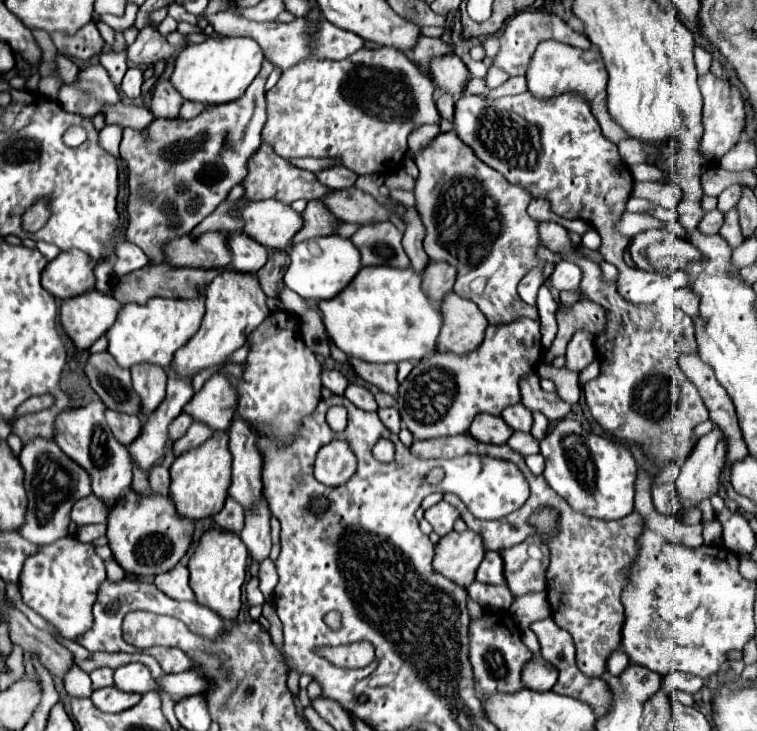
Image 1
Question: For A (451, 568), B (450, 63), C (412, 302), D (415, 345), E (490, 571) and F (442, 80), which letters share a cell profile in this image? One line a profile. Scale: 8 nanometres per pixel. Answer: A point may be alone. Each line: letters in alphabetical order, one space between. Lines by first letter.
A
B F
C D
E

